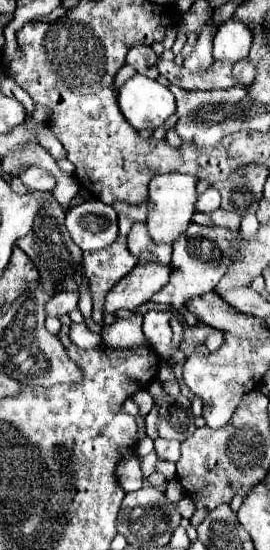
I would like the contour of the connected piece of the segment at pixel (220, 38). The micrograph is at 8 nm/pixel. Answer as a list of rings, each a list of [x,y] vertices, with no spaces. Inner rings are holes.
[[[239,19],[225,21],[215,35],[213,45],[213,57],[215,61],[231,61],[237,63],[239,59],[245,59],[249,55],[253,35]]]

